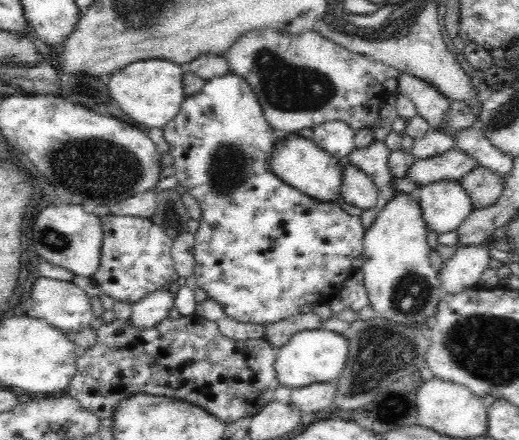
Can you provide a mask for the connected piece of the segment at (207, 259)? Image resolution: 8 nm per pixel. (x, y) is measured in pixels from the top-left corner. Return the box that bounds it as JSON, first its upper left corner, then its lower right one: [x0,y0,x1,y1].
[162,74,364,325]

